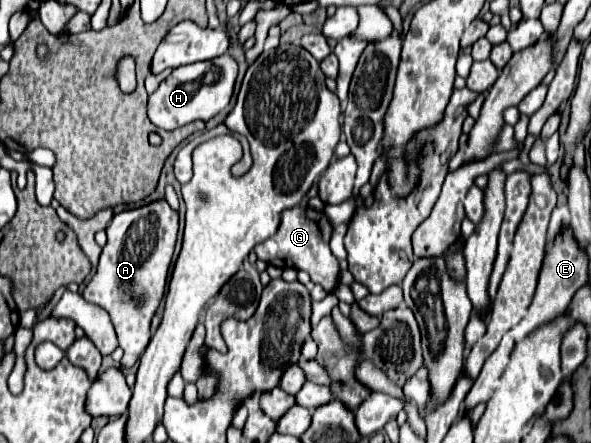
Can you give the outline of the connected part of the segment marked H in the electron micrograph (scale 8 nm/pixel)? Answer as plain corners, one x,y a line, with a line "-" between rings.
223,54
223,56
217,56
207,62
195,62
189,66
175,68
161,82
157,92
153,92
149,96
149,106
147,106
149,120
157,128
163,128
163,130
175,130
193,120
203,120
203,122
211,120
231,102
237,72
239,72
239,68
231,54

